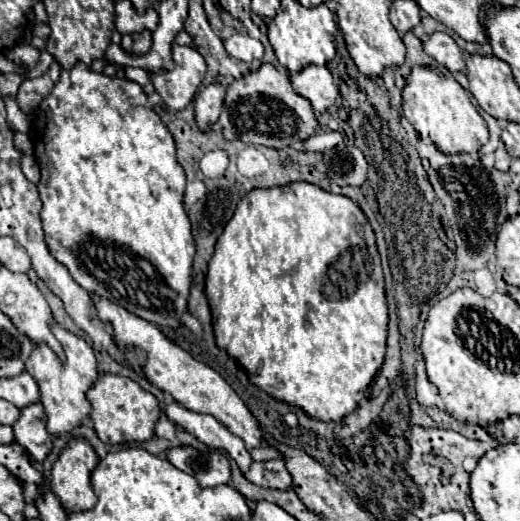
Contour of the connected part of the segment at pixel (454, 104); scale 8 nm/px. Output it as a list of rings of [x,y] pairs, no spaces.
[[[412,67],[402,91],[402,111],[422,137],[428,135],[444,153],[472,153],[488,141],[486,121],[472,105],[468,91],[434,67]]]

